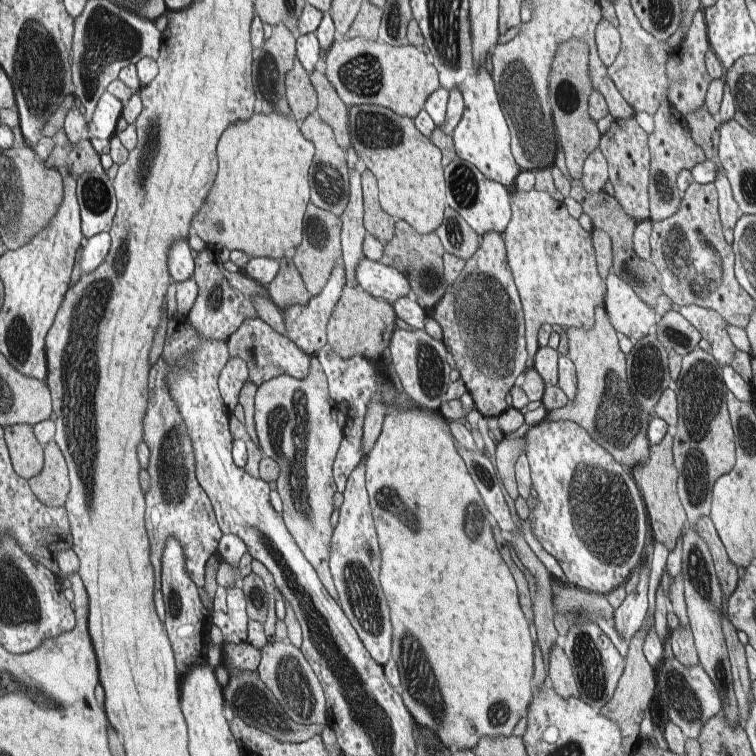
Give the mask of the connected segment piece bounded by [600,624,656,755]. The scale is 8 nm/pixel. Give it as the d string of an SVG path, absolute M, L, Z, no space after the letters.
M644 624L640 632L630 640L628 654L626 654L625 658L625 667L618 681L617 688L612 698L608 699L608 704L605 704L600 710L602 716L605 716L608 720L612 720L612 722L620 728L622 741L622 750L620 752L627 755L633 753L635 748L632 748L632 746L634 746L634 742L636 742L636 738L638 738L638 726L645 721L638 716L638 712L644 712L644 710L648 708L648 704L650 704L650 700L652 700L652 696L654 696L654 690L656 690L654 672L652 672L650 662L644 653L644 642L648 628L650 628L650 626Z

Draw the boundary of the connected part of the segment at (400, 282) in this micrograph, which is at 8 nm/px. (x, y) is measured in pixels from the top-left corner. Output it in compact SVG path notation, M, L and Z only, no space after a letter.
M368 257L356 266L356 280L360 288L391 304L398 298L412 296L413 292L405 273Z

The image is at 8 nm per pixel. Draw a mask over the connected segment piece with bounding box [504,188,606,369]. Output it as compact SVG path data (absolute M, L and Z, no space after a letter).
M536 188L530 192L515 190L512 210L513 218L505 229L504 240L524 306L528 368L534 369L540 328L544 324L558 324L564 330L573 327L590 330L596 324L597 306L605 302L606 283L597 269L593 235L568 213L560 197Z

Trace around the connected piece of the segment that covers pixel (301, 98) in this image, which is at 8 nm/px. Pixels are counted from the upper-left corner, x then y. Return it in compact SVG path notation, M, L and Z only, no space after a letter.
M297 58L294 59L294 66L290 72L286 74L285 90L293 118L298 124L304 122L308 116L316 114L317 92L308 72Z

